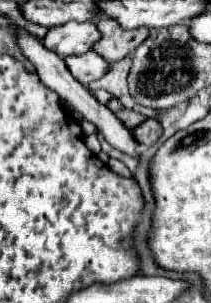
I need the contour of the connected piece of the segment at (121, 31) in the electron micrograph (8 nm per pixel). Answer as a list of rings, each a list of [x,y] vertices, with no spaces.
[[[106,16],[98,18],[96,26],[98,26],[98,30],[102,30],[102,42],[98,42],[98,46],[94,46],[94,50],[98,54],[104,54],[104,58],[110,64],[132,54],[150,34],[148,28],[126,30],[114,18],[106,18]]]

